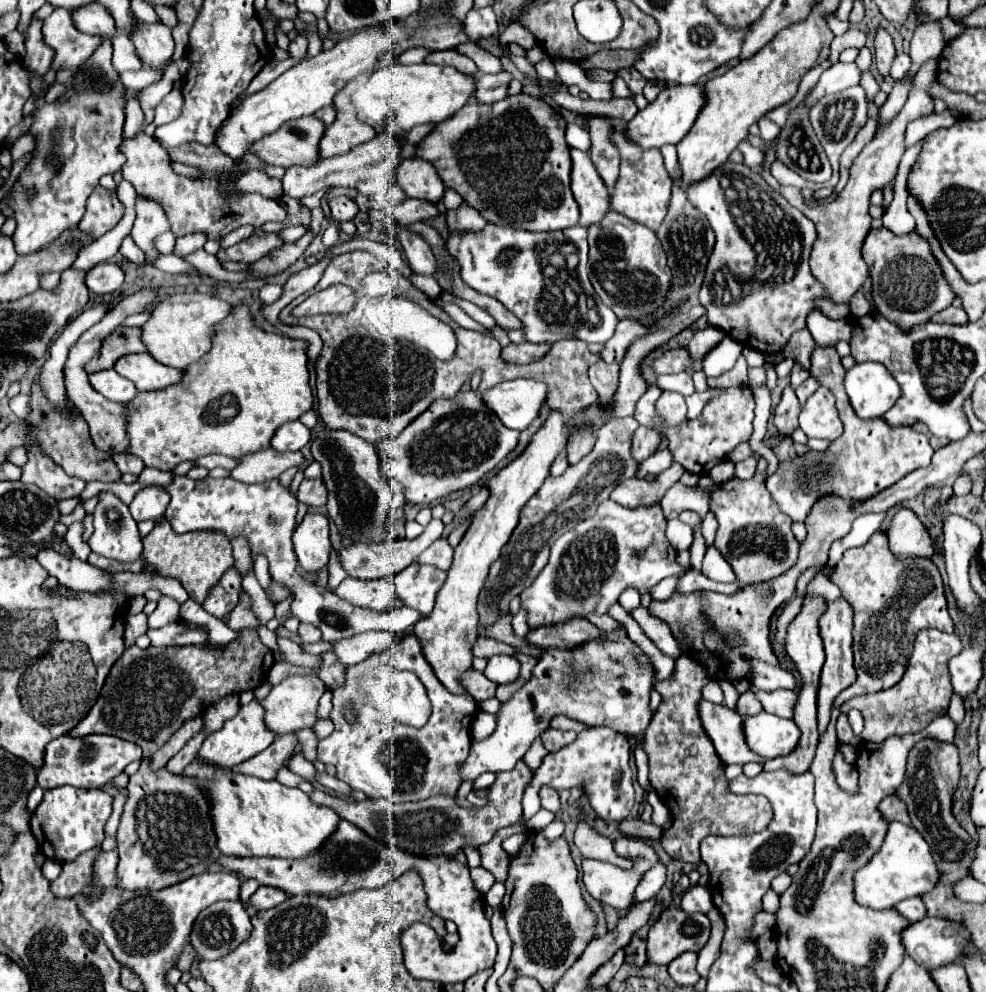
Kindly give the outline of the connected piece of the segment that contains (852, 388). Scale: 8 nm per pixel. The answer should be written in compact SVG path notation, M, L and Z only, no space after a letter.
M862 362L846 372L846 392L862 420L884 416L900 398L902 390L886 366Z

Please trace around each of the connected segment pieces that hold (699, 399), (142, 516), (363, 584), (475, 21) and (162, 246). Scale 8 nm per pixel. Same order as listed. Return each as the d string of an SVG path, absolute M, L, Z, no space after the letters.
M708 388L706 392L694 392L692 396L688 396L688 398L686 398L686 404L688 404L688 418L694 420L694 418L702 412L704 404L708 404L716 394L720 394L718 388Z
M160 486L142 488L130 504L130 514L136 522L142 520L160 520L170 502L170 494L166 494Z
M344 578L344 582L336 588L336 594L362 608L372 608L372 610L388 610L396 598L394 594L394 582L392 578L378 578L378 580L354 580L354 578Z
M492 6L470 10L464 24L466 24L466 36L474 42L480 38L490 38L498 34L498 22Z
M164 232L154 238L154 246L160 254L170 254L174 248L174 242L176 242L176 236L172 232Z

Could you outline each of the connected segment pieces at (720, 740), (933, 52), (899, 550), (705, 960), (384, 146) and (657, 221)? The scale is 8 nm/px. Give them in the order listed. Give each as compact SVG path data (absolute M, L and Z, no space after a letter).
M702 700L700 718L706 734L712 738L714 748L724 764L740 764L740 766L748 762L764 764L764 758L760 758L746 746L742 718L734 710L726 708L724 704Z
M938 22L916 28L912 42L910 42L910 58L912 58L910 74L916 72L928 58L938 58L938 54L944 46L946 46L946 42L942 38L942 30L940 30Z
M902 508L892 518L890 530L888 530L888 540L890 540L890 548L900 558L906 558L906 556L930 558L934 554L932 540L928 536L926 528L916 518L916 514L912 514L912 510L906 510L906 508Z
M712 908L708 914L706 914L712 922L712 934L710 934L710 940L706 942L706 946L698 952L698 964L696 964L696 970L700 976L708 976L708 970L710 966L714 964L714 960L718 958L718 950L720 950L720 942L722 942L722 930L724 930L724 922L722 922L722 914L718 908Z
M378 134L374 140L370 140L362 146L356 146L348 154L318 160L312 166L290 166L286 170L286 174L282 176L282 190L284 190L284 194L288 194L292 198L304 198L304 196L316 194L320 190L346 186L346 188L356 188L358 192L362 192L366 196L376 196L376 194L382 194L388 190L394 170L398 166L398 154L400 154L400 140Z
M614 132L612 138L614 138L614 144L618 144L618 150L622 156L620 176L612 192L612 210L628 216L634 222L648 226L650 230L658 230L658 226L662 224L668 212L670 188L672 188L670 176L666 174L666 168L662 162L662 154L660 150L638 150L636 146L630 146L630 142L626 142L622 132Z

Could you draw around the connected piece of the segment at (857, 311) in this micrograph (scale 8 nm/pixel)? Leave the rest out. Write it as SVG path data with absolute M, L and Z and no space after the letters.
M860 288L860 290L854 294L854 298L850 298L850 314L854 314L854 316L864 316L864 314L868 314L870 308L872 308L872 306L870 306L868 298L864 296L864 288Z

